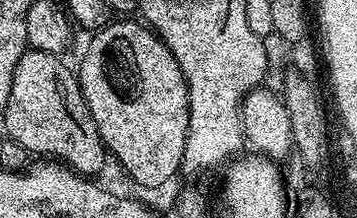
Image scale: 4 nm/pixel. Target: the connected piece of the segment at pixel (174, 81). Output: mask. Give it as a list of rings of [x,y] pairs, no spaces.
[[[114,20],[93,35],[82,54],[82,63],[76,66],[78,86],[82,89],[88,112],[96,120],[96,128],[107,151],[126,169],[126,174],[138,186],[162,186],[179,177],[188,136],[190,105],[188,88],[176,64],[176,56],[163,44],[151,27],[141,21]]]

